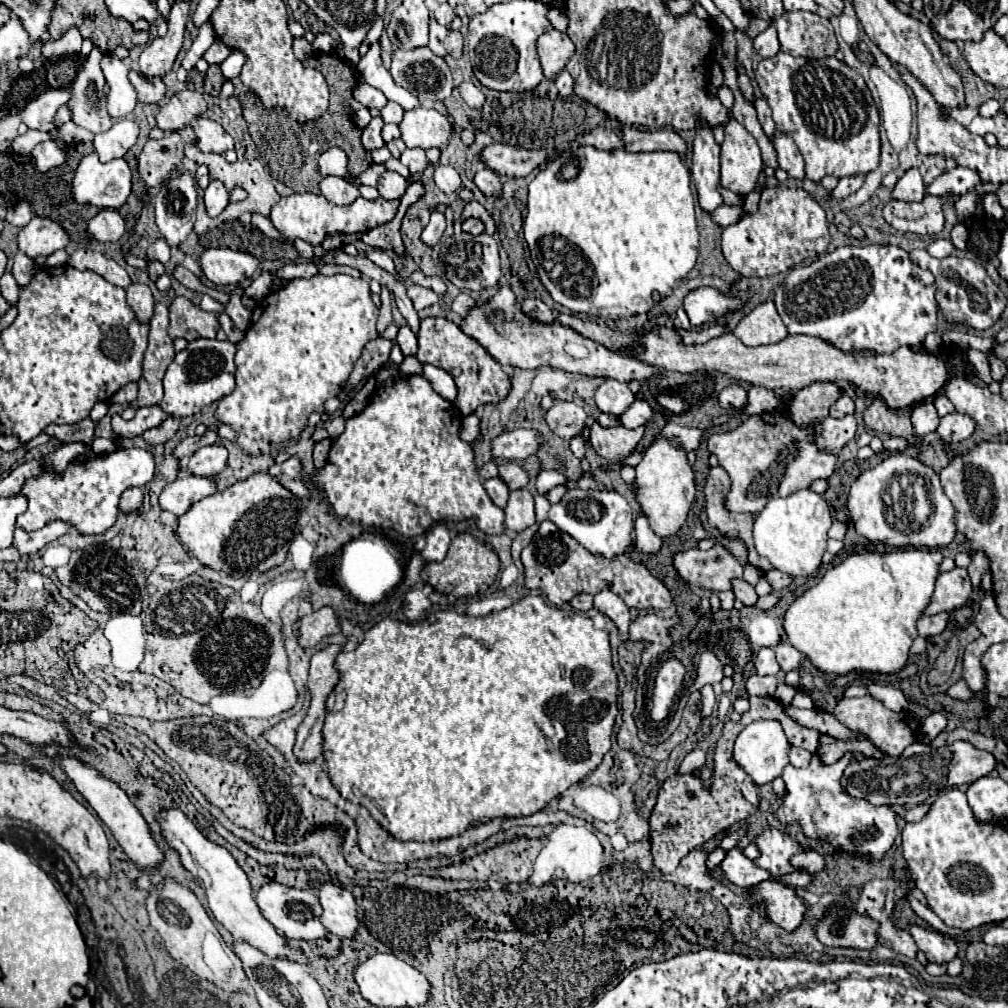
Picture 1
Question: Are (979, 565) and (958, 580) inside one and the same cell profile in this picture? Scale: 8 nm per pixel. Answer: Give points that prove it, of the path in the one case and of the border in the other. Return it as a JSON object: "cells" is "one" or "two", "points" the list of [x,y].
{"cells":"two","points":[[967,569],[975,593]]}

